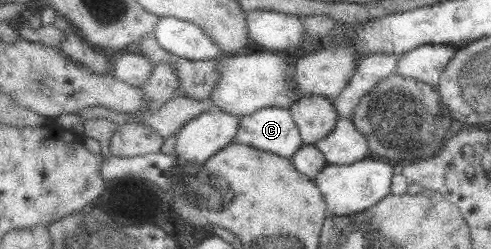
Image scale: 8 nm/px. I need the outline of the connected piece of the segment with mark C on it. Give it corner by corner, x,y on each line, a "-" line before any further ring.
264,107
240,118
232,142
289,159
303,144
288,110
278,107

